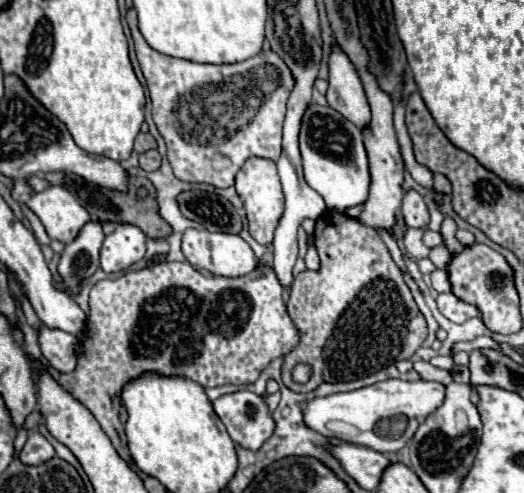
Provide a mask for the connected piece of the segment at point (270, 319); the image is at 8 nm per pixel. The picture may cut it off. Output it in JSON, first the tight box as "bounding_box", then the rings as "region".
{"bounding_box":[58,262,300,472],"region":[[[162,262],[128,272],[116,280],[96,282],[90,290],[90,316],[80,342],[82,350],[76,370],[62,374],[58,384],[92,412],[116,452],[138,472],[128,454],[124,426],[118,418],[118,408],[122,404],[120,388],[128,380],[134,380],[146,370],[156,370],[164,376],[188,376],[204,388],[222,384],[252,384],[274,358],[284,356],[298,346],[300,332],[286,310],[283,287],[272,266],[258,264],[246,276],[222,278],[202,274],[188,262]]]}

